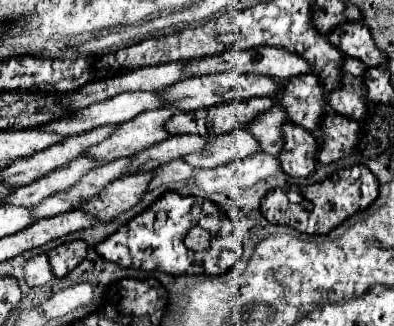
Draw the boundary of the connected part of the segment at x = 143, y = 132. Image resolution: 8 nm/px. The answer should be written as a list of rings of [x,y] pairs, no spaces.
[[[158,108],[150,112],[142,112],[134,120],[118,126],[114,136],[102,140],[102,144],[94,144],[90,152],[84,152],[86,158],[98,160],[100,164],[112,162],[116,158],[134,156],[140,150],[146,150],[152,144],[166,140],[170,134],[166,132],[166,122],[172,118],[172,108]]]

